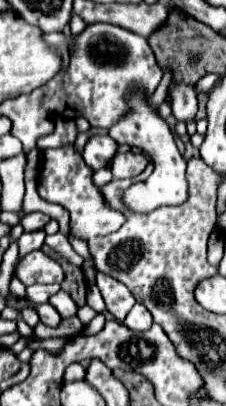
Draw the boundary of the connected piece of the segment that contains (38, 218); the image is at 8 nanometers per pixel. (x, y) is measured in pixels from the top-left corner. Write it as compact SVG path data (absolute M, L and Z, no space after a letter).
M28 213L22 217L20 225L24 227L24 231L40 231L40 229L44 229L44 225L48 221L50 221L50 217L44 213Z

